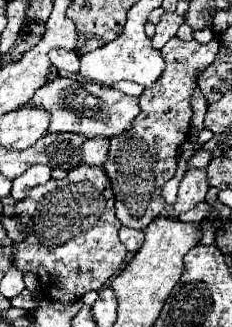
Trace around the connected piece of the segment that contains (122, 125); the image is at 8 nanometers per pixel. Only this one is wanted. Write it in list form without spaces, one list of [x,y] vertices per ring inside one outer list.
[[[57,77],[45,83],[37,95],[29,101],[31,107],[41,107],[49,111],[49,133],[81,133],[85,137],[113,137],[129,131],[131,121],[139,113],[137,97],[129,97],[111,87],[101,87],[95,83],[77,83],[73,79]]]

